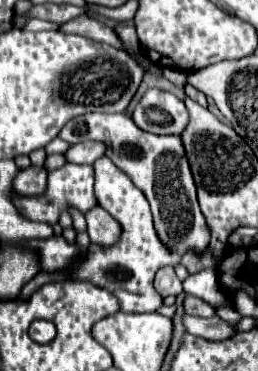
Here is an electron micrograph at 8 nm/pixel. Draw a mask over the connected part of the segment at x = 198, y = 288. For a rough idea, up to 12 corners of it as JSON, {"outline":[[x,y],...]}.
{"outline":[[214,269],[184,281],[184,291],[214,307],[230,307]]}

